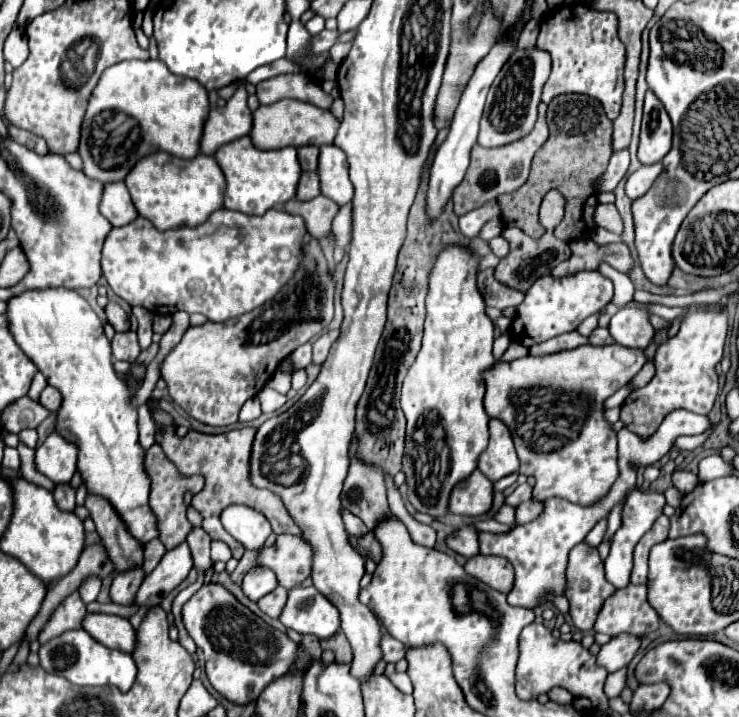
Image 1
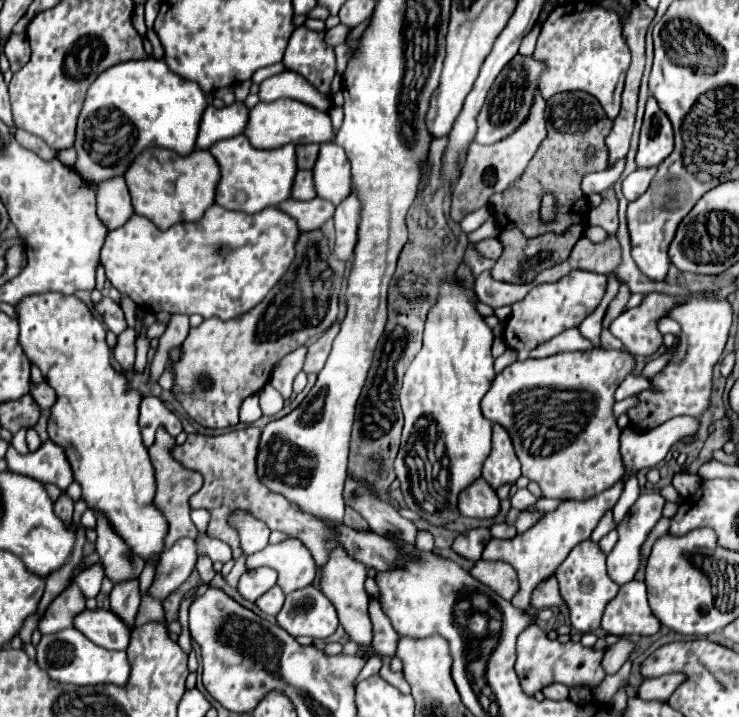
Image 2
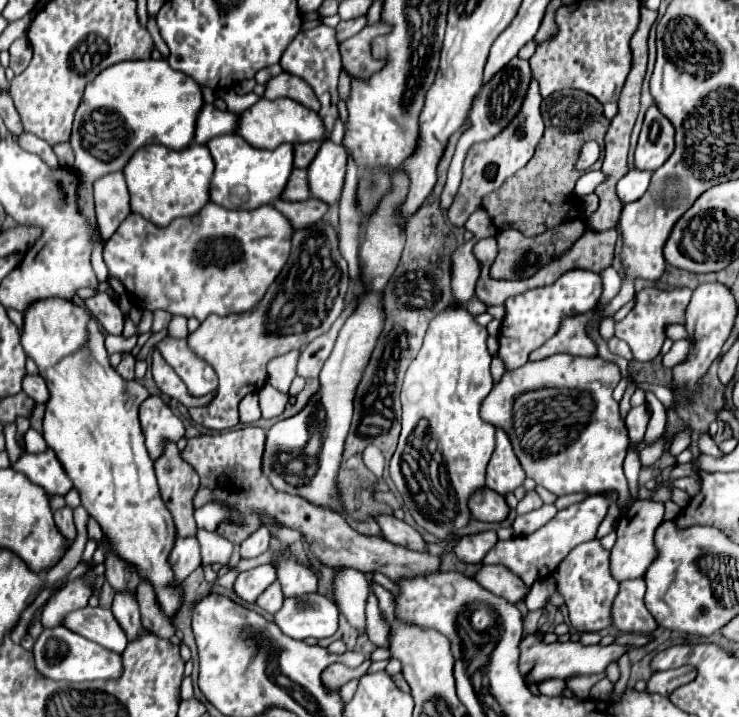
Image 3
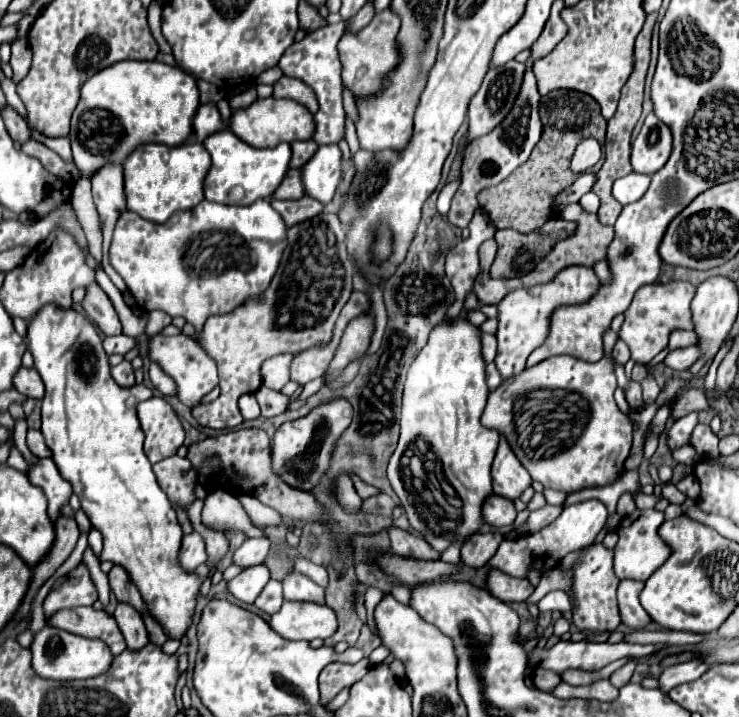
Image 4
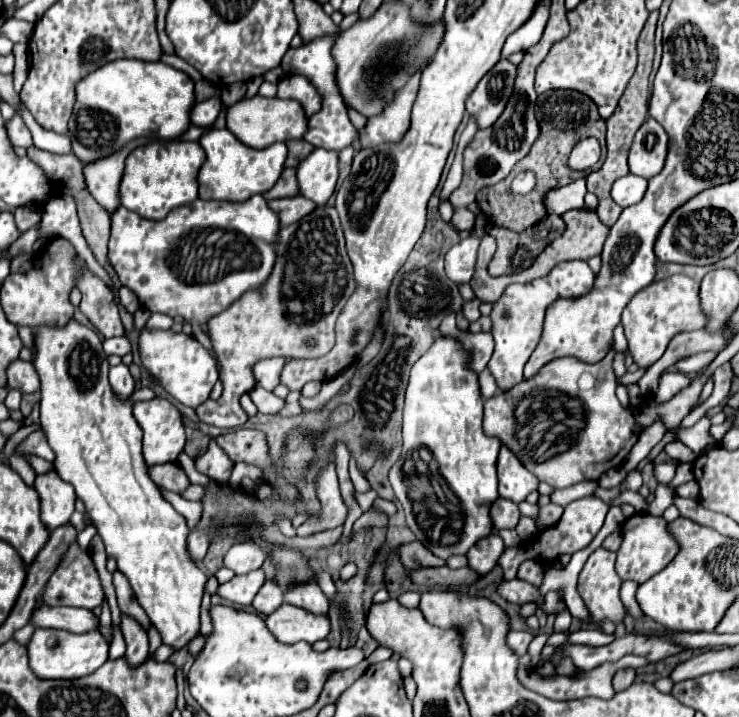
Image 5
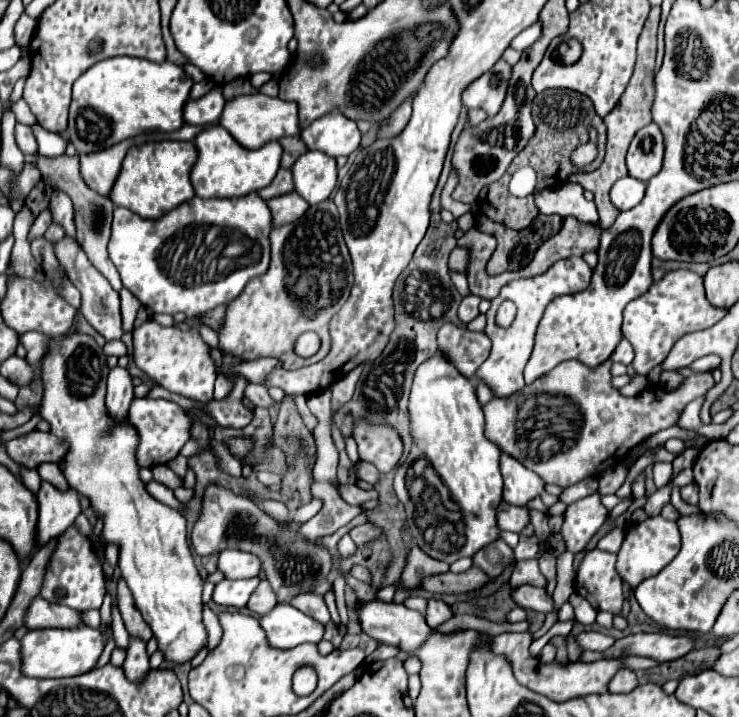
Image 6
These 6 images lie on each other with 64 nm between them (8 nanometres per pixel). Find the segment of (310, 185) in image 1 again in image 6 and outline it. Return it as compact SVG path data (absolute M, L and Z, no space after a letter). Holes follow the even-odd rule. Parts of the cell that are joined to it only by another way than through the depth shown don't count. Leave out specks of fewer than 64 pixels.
M278 170L278 176L274 178L274 184L262 188L262 192L258 192L260 198L264 200L270 200L274 196L282 196L282 194L288 194L294 190L294 182L292 182L292 172L290 170Z

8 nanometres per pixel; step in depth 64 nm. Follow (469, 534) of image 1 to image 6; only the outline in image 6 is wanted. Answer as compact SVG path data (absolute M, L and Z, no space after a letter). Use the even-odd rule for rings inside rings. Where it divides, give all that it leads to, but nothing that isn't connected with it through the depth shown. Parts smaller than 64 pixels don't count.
M496 540L488 548L480 550L474 558L474 566L480 566L488 576L500 576L514 560L514 550L504 542Z

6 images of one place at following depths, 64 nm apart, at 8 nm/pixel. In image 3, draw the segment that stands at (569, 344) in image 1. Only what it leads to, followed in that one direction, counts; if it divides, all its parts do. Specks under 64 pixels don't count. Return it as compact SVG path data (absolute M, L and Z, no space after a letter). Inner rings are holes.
M586 312L586 316L568 316L562 320L562 328L540 348L530 354L530 360L544 360L552 354L574 354L574 356L598 356L598 346L588 334L588 324L592 322L594 312Z

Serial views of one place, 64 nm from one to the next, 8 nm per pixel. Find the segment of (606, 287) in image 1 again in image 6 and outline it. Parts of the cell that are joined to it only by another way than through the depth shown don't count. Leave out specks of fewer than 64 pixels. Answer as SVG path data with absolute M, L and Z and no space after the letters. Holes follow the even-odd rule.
M566 258L566 260L558 260L556 264L552 264L552 268L540 276L534 278L522 278L522 280L512 280L508 282L500 294L492 300L490 310L486 312L488 316L488 324L484 328L484 334L492 340L492 350L490 356L484 360L484 364L478 368L476 378L486 384L496 398L506 398L512 396L514 392L520 392L524 384L524 366L532 354L532 346L534 346L534 334L538 328L538 322L546 310L546 306L556 298L556 296L564 296L564 294L576 294L584 288L588 288L590 284L590 276L592 276L592 268L582 260L582 258ZM504 300L512 300L518 306L518 314L516 320L510 328L500 328L496 326L496 306L500 306Z

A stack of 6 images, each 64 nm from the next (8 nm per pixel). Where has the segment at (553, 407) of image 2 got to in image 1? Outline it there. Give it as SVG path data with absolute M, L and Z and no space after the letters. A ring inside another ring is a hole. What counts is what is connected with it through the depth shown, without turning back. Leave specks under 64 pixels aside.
M586 344L548 356L524 356L508 364L496 362L496 366L484 374L484 410L490 418L498 418L508 426L520 458L520 474L536 478L534 498L564 498L574 504L594 504L606 496L618 478L618 454L616 432L604 418L604 402L618 388L630 382L632 376L636 376L636 372L644 366L644 362L646 356L642 350L624 348L620 344Z

